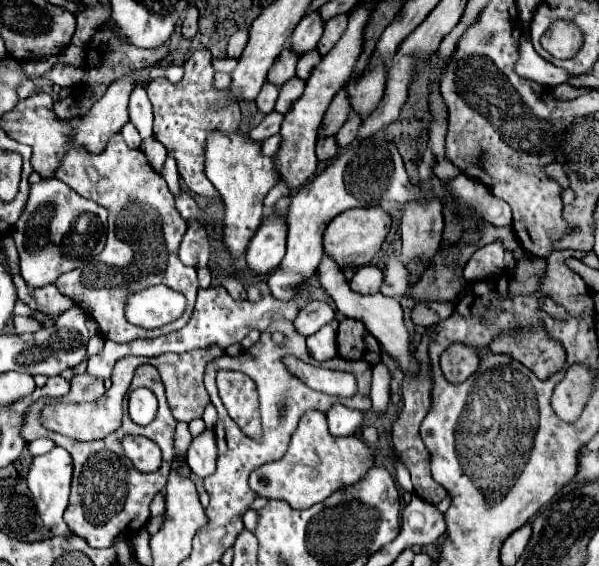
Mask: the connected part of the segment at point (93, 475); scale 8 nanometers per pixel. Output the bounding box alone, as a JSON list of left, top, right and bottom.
[22,365,176,549]

